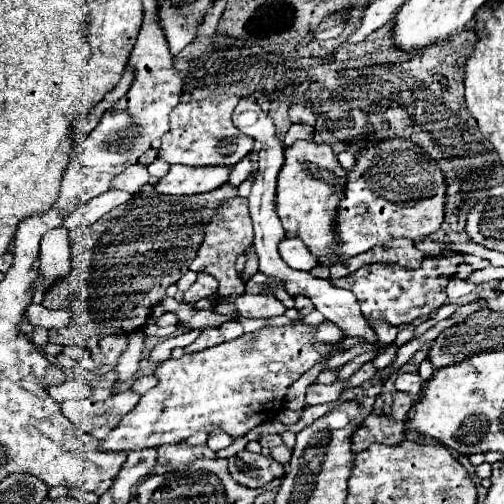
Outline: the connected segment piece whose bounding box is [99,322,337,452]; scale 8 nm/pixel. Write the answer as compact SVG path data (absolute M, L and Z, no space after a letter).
M295 322L295 324L287 324L287 326L261 328L257 332L243 334L243 336L239 336L231 342L223 342L219 346L213 346L213 348L207 348L201 352L193 352L193 354L183 354L179 360L169 358L155 368L157 386L153 386L149 392L145 392L141 396L141 400L137 402L137 406L121 418L119 426L115 426L99 442L99 450L127 452L127 450L157 448L161 444L179 444L197 432L209 434L215 428L225 430L231 438L241 438L255 426L275 418L275 416L261 416L261 412L263 414L279 412L279 410L273 410L273 406L285 398L287 388L331 350L337 350L337 346L321 344L321 342L313 344L311 342L311 326Z

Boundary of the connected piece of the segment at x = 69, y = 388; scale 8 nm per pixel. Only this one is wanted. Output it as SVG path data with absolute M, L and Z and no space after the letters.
M67 380L57 386L49 386L49 394L57 400L85 400L91 394L91 386L85 380Z

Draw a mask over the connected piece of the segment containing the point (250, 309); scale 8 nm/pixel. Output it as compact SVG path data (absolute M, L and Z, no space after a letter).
M243 294L235 300L235 306L239 314L247 318L271 318L275 314L285 312L285 306L275 296L267 296L267 294L259 294L259 296Z

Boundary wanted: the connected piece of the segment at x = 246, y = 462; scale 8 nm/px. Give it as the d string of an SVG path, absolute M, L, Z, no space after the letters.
M247 450L229 458L229 474L235 482L247 488L263 488L285 474L285 466L265 454L251 454Z

